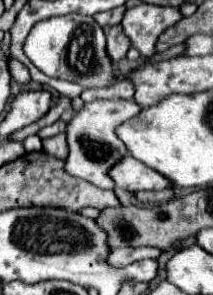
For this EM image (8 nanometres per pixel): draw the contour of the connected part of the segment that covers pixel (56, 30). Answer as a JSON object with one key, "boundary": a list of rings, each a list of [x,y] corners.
{"boundary":[[[53,16],[49,20],[39,20],[23,46],[27,58],[47,76],[77,82],[83,88],[109,88],[117,82],[113,62],[105,48],[103,28],[91,16]]]}

